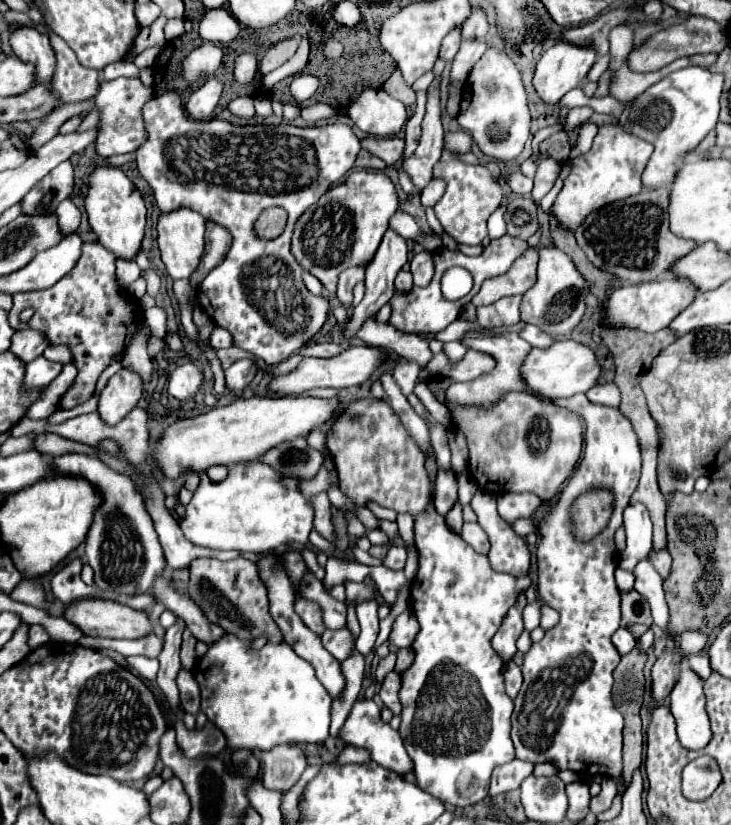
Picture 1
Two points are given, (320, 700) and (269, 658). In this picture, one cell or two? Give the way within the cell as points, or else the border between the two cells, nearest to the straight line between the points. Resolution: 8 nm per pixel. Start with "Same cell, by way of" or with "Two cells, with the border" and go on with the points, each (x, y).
Same cell, by way of (295, 677)

